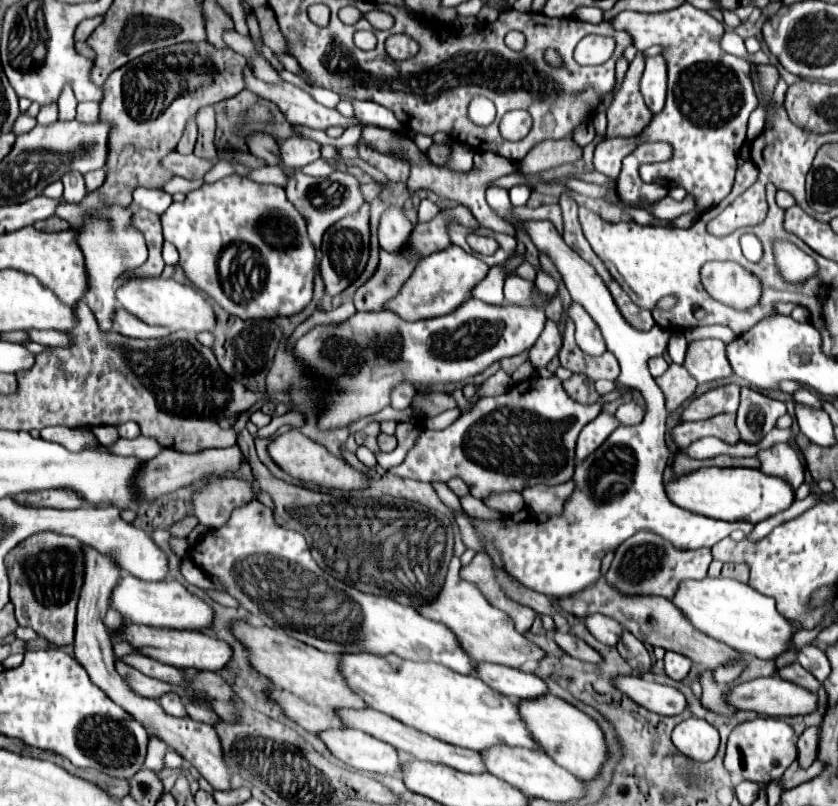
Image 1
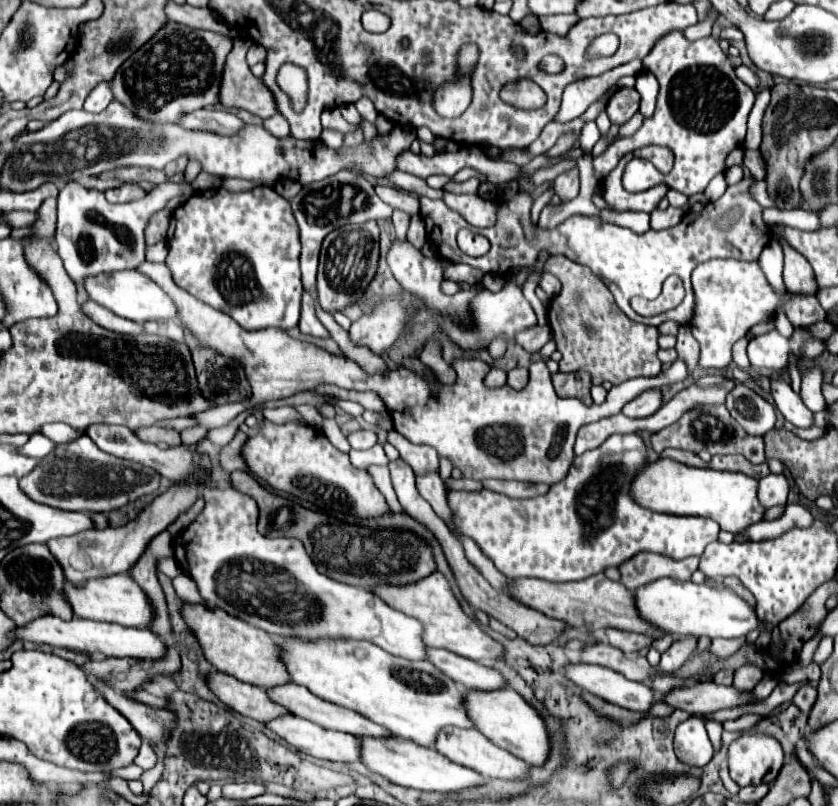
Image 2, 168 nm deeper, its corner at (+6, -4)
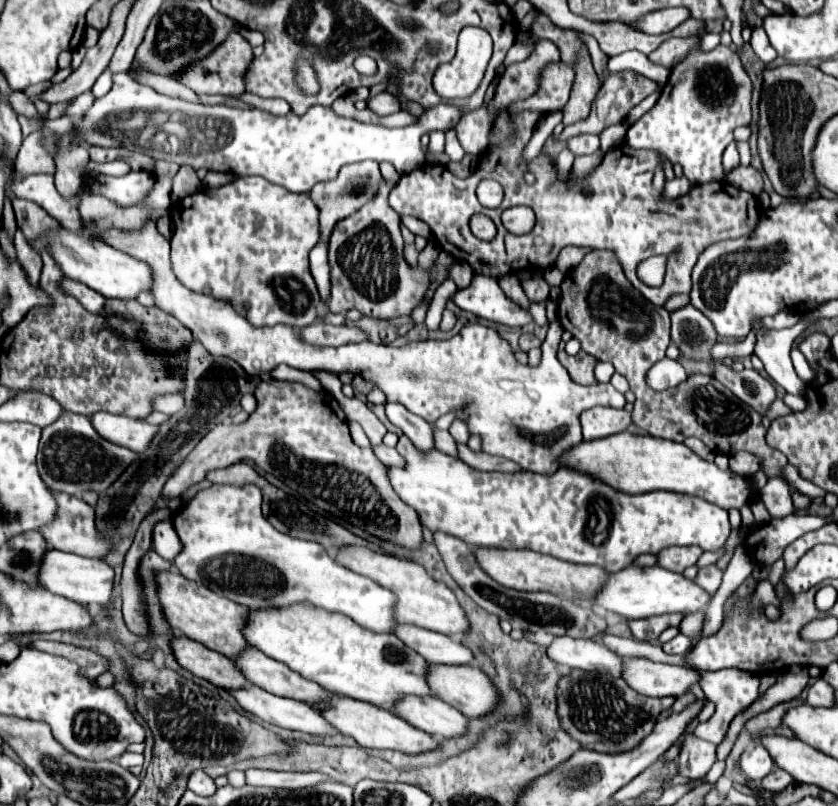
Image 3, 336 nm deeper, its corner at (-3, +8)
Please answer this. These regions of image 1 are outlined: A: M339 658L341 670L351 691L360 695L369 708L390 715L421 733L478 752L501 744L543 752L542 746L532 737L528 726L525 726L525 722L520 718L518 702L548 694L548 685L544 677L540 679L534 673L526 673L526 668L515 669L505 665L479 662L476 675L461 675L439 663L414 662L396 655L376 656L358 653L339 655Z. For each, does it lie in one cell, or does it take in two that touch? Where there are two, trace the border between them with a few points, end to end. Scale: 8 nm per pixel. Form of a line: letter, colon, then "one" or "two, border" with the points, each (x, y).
A: two, border (475, 675), (494, 690), (505, 694), (517, 702)

